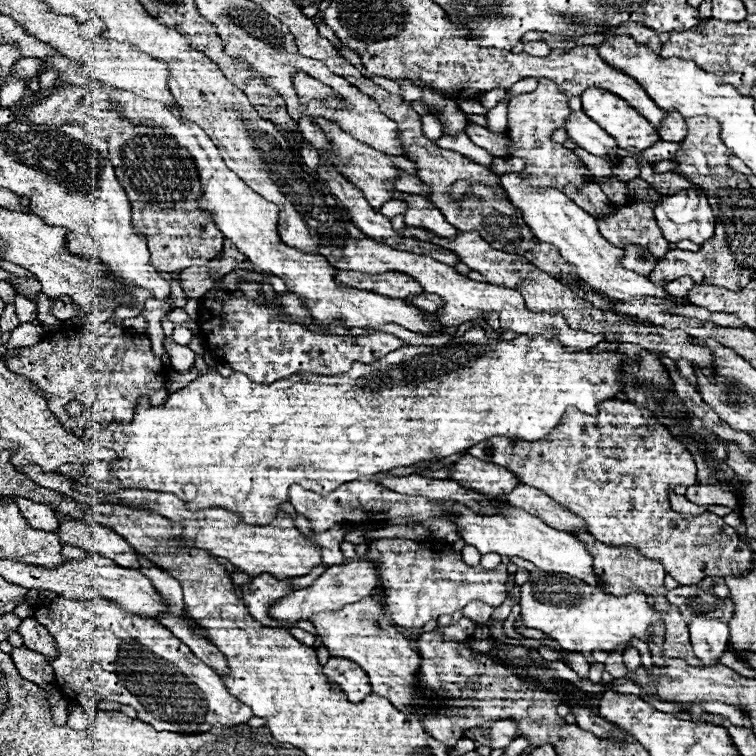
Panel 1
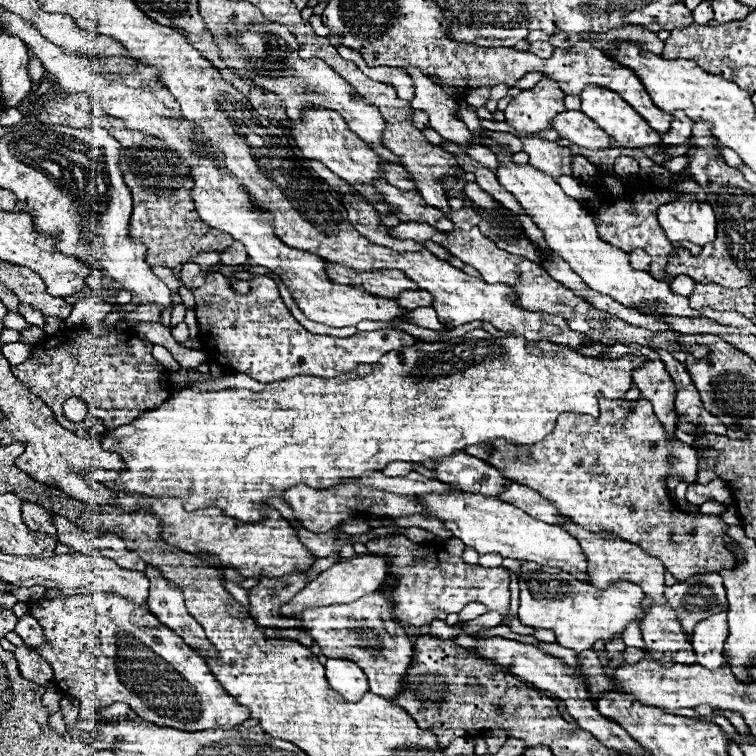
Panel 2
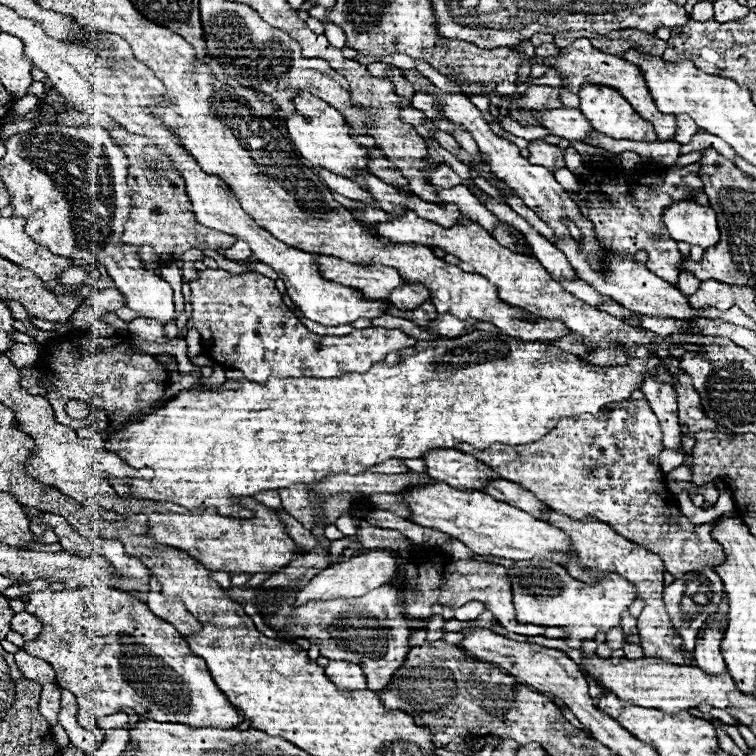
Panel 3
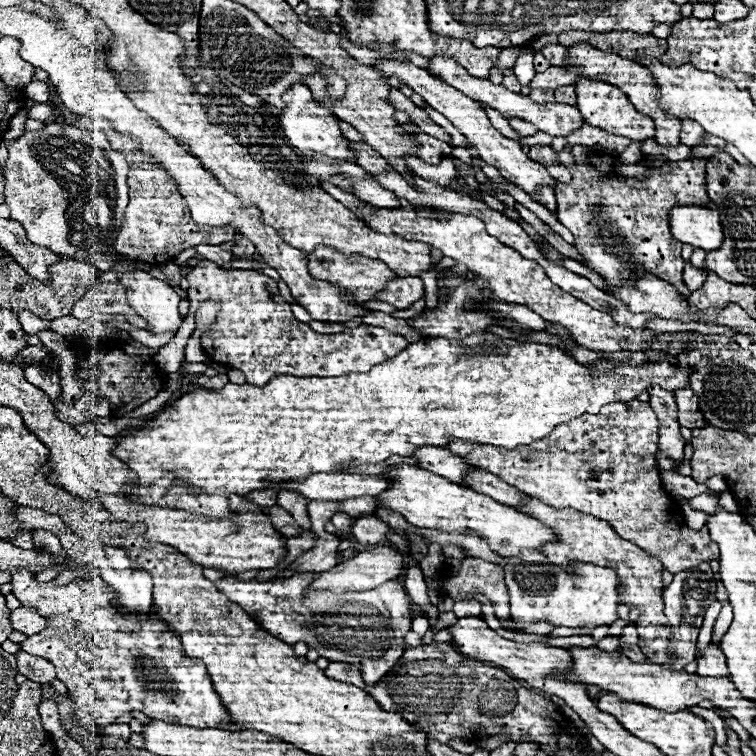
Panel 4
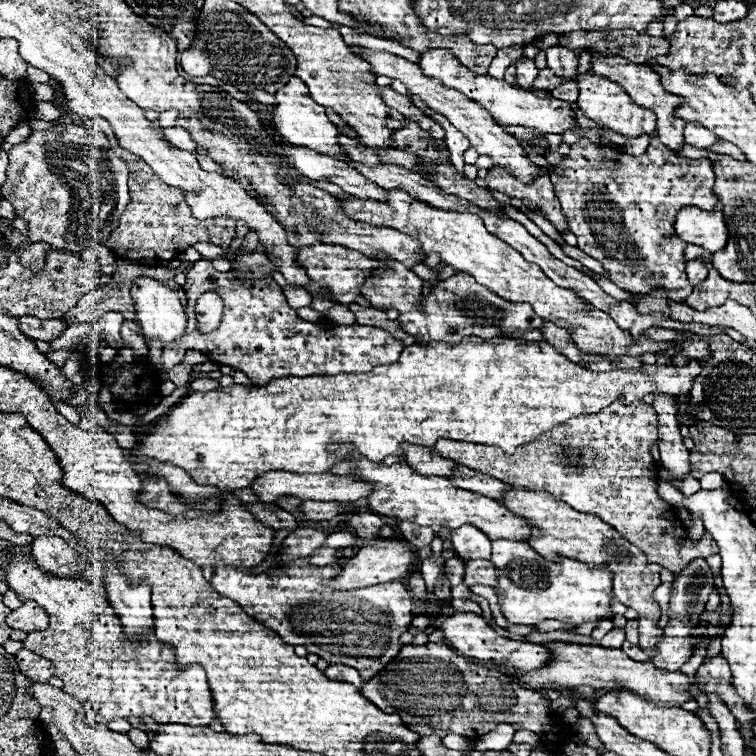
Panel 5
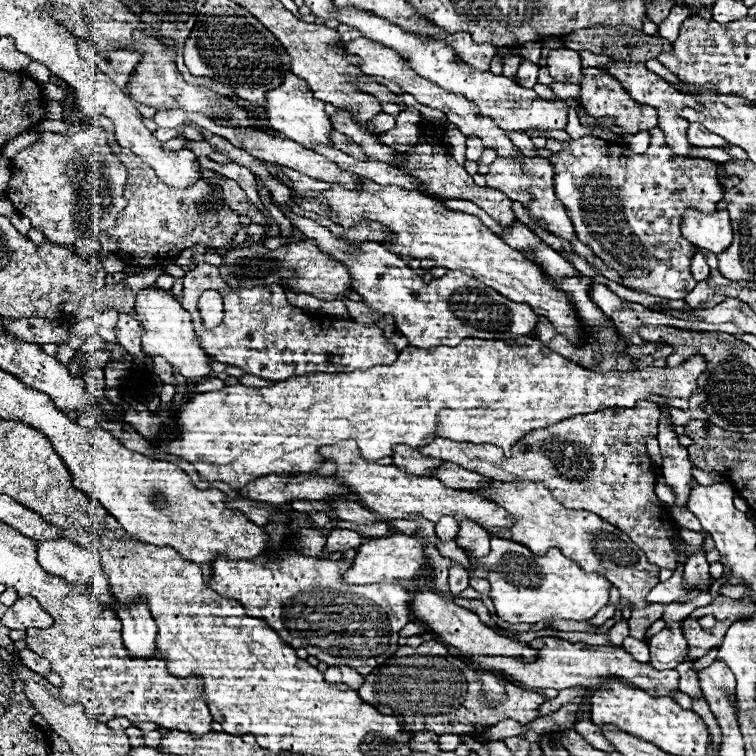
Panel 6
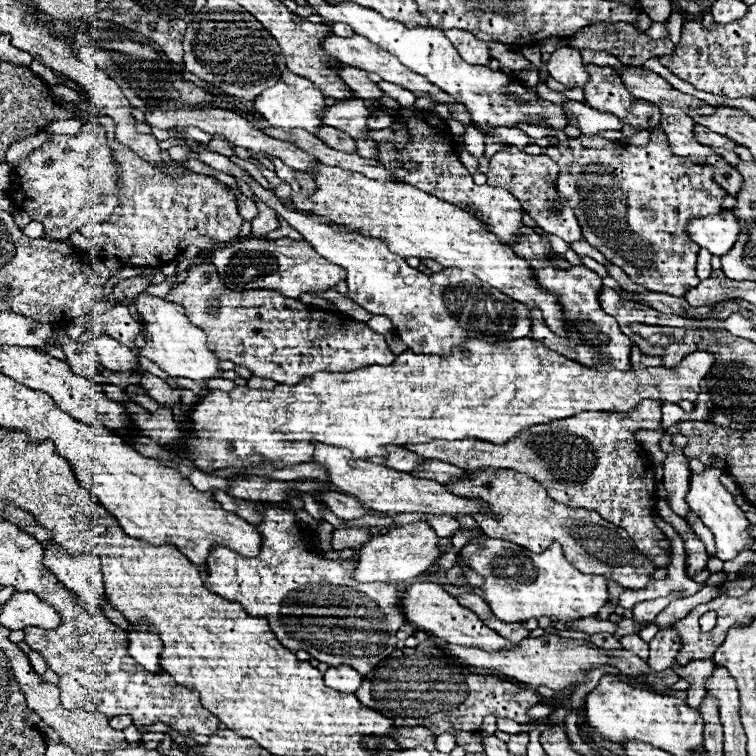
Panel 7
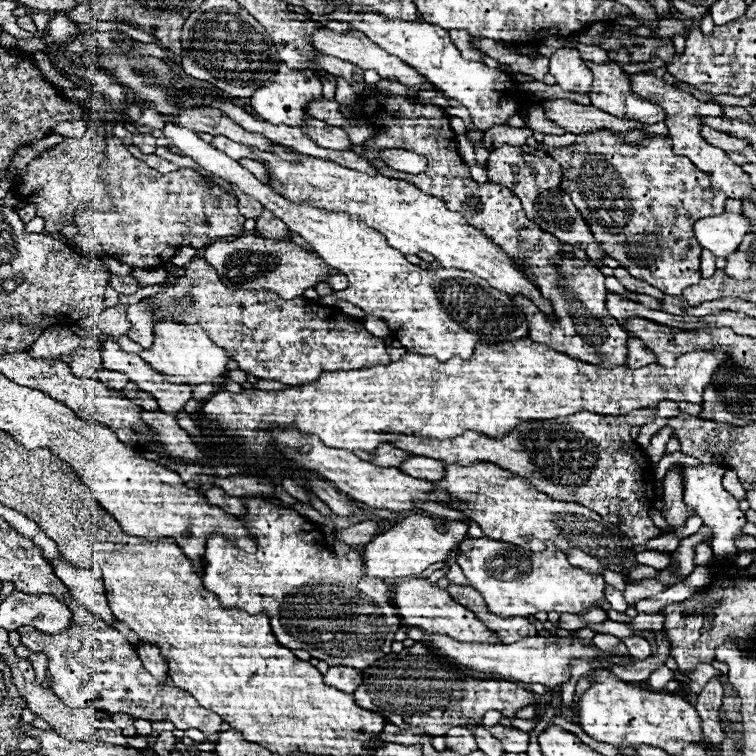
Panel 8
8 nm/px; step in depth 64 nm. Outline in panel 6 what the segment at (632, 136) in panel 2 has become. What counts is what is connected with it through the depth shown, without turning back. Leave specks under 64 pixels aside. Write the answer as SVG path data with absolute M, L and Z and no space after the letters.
M584 68L582 70L582 92L580 92L580 106L594 118L612 118L614 126L622 128L622 132L626 134L638 134L638 132L646 132L650 128L658 126L658 114L652 106L644 106L644 104L636 104L636 100L632 100L628 96L628 92L622 88L622 84L618 80L614 80L610 74L606 74L600 68Z

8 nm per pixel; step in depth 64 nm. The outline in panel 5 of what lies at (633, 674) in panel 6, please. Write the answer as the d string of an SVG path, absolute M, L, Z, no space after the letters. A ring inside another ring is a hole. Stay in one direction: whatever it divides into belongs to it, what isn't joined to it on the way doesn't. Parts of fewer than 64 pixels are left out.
M552 642L544 644L552 650L552 660L548 666L528 672L528 674L516 674L522 682L530 684L532 688L542 688L546 684L558 684L558 686L582 686L588 684L592 688L604 688L604 690L628 690L636 692L640 696L646 696L646 700L652 700L660 706L682 706L688 700L694 700L690 696L688 686L690 678L684 676L682 672L664 672L656 668L652 662L634 662L630 660L620 648L602 648L602 646L580 646L580 644L562 644L562 642ZM576 662L576 664L574 664ZM574 668L578 668L578 676L574 676ZM544 670L548 676L544 676ZM558 672L558 676L556 676Z

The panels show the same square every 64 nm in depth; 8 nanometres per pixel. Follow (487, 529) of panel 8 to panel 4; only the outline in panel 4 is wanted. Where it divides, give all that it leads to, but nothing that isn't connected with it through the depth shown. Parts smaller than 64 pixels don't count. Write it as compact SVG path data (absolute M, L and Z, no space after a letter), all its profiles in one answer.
M530 498L520 512L534 516L536 520L544 522L548 528L554 528L558 534L558 542L546 544L542 548L542 554L548 556L552 564L558 566L568 566L570 562L584 562L584 564L596 564L604 568L614 568L618 572L618 578L622 582L620 588L620 598L628 606L636 606L640 610L640 618L636 622L638 636L640 640L670 640L670 630L668 628L668 618L664 616L662 610L662 562L658 558L652 558L648 552L642 548L630 544L628 540L620 538L612 526L608 526L604 520L598 520L590 514L580 514L574 510L556 510L538 498Z

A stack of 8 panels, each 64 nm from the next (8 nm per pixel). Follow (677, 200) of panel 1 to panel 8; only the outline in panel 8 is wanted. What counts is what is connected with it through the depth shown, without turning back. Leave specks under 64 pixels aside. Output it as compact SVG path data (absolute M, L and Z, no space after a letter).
M724 212L720 216L706 216L696 220L692 230L702 248L708 248L712 254L724 258L736 252L744 234L750 232L750 222L740 214Z

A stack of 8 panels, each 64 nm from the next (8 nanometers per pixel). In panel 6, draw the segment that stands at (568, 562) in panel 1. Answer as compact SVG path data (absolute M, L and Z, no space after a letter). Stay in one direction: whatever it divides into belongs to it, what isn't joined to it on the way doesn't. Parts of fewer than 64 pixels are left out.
M350 440L323 446L320 448L320 454L338 464L336 478L346 482L350 488L354 488L356 494L360 496L360 502L366 508L380 512L388 520L396 520L396 518L404 520L410 514L414 514L420 520L428 520L428 522L436 524L442 516L452 516L458 524L462 520L474 520L488 532L508 530L514 524L514 518L508 516L508 512L504 512L504 508L500 508L498 504L492 504L492 500L484 500L484 496L478 496L468 490L448 488L438 478L412 476L396 466L380 466L372 460L364 460L358 454L356 443Z

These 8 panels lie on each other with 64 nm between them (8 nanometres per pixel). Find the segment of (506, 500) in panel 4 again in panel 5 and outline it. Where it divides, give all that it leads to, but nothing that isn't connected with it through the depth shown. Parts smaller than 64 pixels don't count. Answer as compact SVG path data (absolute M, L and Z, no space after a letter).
M460 468L456 470L456 474L450 478L452 484L456 484L458 488L464 488L464 490L470 490L470 492L478 492L482 496L488 496L492 500L502 500L504 494L510 490L508 484L488 476L488 474L482 474L482 472L476 472L476 470L470 470L470 468Z

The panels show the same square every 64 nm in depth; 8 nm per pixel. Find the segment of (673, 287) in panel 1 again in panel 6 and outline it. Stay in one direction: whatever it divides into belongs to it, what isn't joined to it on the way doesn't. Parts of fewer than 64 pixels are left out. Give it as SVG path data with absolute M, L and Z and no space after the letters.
M696 254L696 256L692 258L690 272L692 272L692 276L694 276L694 280L696 280L696 282L702 282L704 278L708 278L708 276L710 276L710 268L708 268L706 258L704 258L702 254Z

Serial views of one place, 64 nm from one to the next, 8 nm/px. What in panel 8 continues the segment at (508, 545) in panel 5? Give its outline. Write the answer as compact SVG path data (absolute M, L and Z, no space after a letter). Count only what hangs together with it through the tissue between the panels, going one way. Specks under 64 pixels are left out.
M466 538L458 550L458 564L470 584L484 596L488 610L504 618L530 618L536 612L552 610L558 614L582 614L604 600L604 578L570 566L566 554L554 544L550 544L544 552L530 552L502 540Z

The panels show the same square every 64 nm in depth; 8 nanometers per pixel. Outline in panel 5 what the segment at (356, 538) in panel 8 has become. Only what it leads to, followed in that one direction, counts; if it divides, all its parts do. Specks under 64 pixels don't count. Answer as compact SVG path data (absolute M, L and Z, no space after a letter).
M342 530L342 532L328 534L322 546L326 546L326 548L348 548L348 546L354 546L354 544L356 544L356 536L348 530Z

